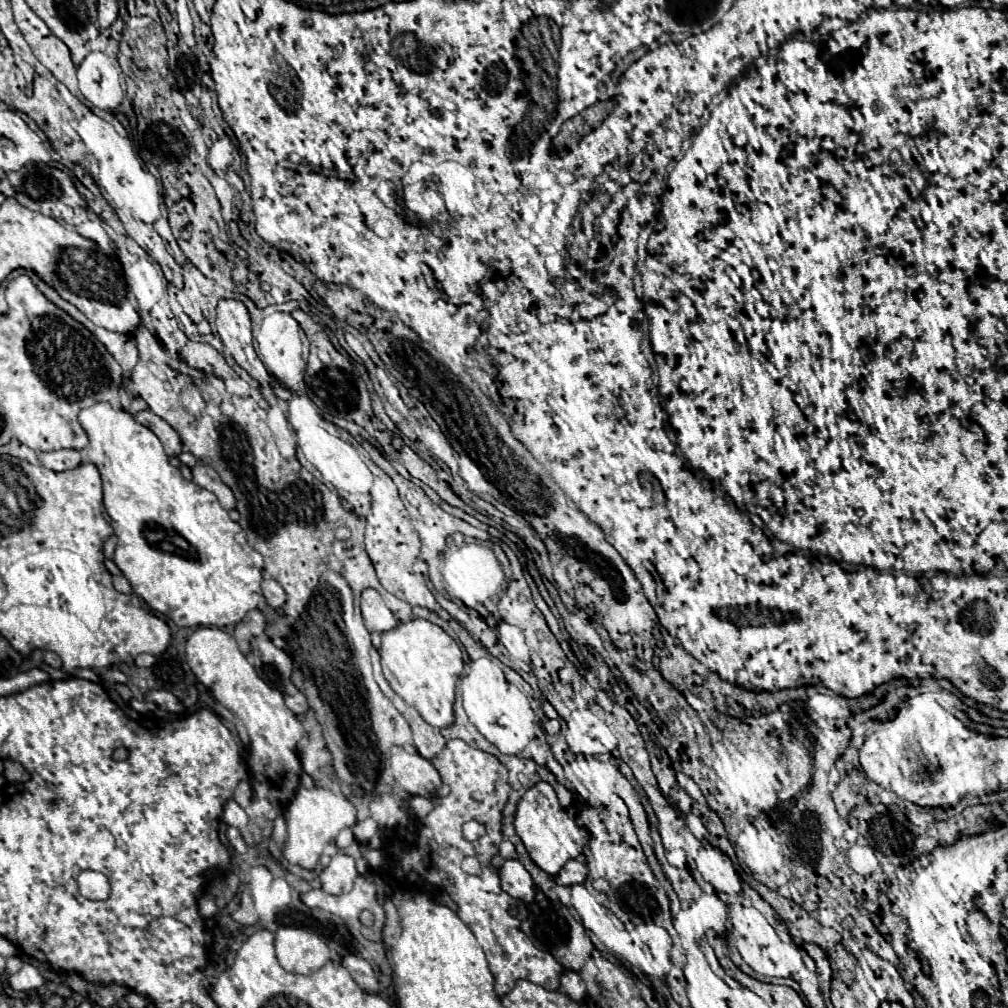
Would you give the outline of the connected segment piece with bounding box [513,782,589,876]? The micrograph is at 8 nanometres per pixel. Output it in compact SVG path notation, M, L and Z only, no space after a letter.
M537 782L523 794L523 798L517 804L513 824L515 824L517 836L525 844L531 860L551 876L555 876L567 860L577 858L581 854L583 846L589 842L589 832L585 828L579 828L567 816L567 812L563 810L563 806L557 800L555 790L547 782Z

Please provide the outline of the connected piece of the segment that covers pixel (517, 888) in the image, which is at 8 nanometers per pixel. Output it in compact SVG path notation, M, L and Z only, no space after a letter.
M515 858L505 860L505 864L499 870L499 878L501 878L501 888L509 896L523 900L523 902L531 902L535 898L533 880L519 860L515 860Z

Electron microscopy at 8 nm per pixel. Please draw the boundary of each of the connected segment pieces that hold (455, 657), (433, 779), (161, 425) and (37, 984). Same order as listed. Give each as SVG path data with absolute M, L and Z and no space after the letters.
M423 618L401 622L393 630L381 634L379 654L383 674L391 688L409 706L413 706L427 724L437 728L453 724L455 686L463 672L463 654L455 640L451 640L443 628Z
M391 748L391 768L397 786L413 796L435 798L441 788L441 776L429 760L417 752L407 752L405 748Z
M141 410L135 414L135 420L141 422L143 426L147 426L161 440L167 456L179 456L181 454L179 434L175 434L175 430L165 420L161 420L157 414L153 414L151 410Z
M23 964L23 968L17 972L17 974L11 974L11 976L5 976L7 984L17 990L17 992L29 992L29 990L39 990L45 980L43 976L37 972L35 966L29 966L29 964Z

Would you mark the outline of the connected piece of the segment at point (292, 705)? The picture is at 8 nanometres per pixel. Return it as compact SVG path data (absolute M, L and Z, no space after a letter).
M297 692L295 696L287 696L285 700L287 700L289 710L293 710L293 714L305 714L307 708L309 708L307 706L307 700L305 700L305 696L301 692Z

